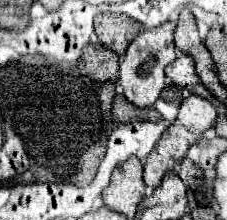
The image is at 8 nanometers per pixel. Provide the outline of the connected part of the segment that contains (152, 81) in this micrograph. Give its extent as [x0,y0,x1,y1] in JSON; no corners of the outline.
[119,23,175,107]

